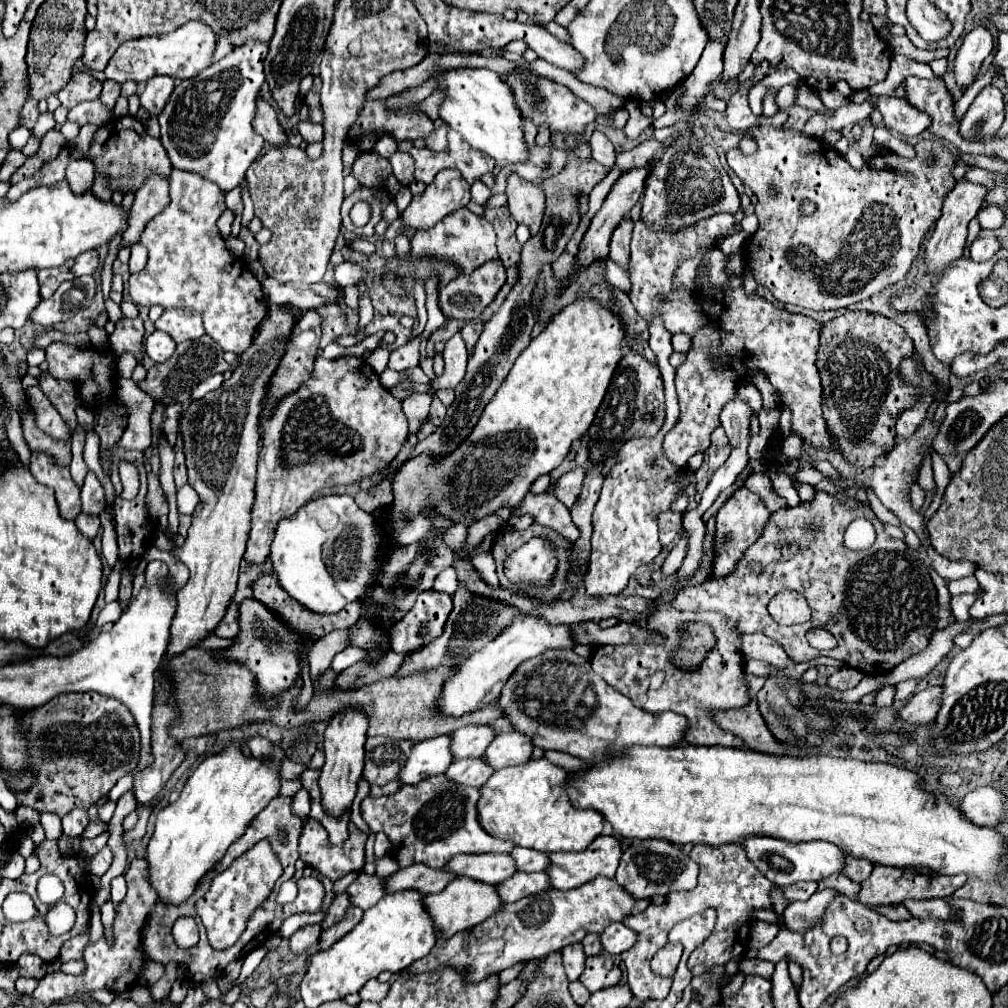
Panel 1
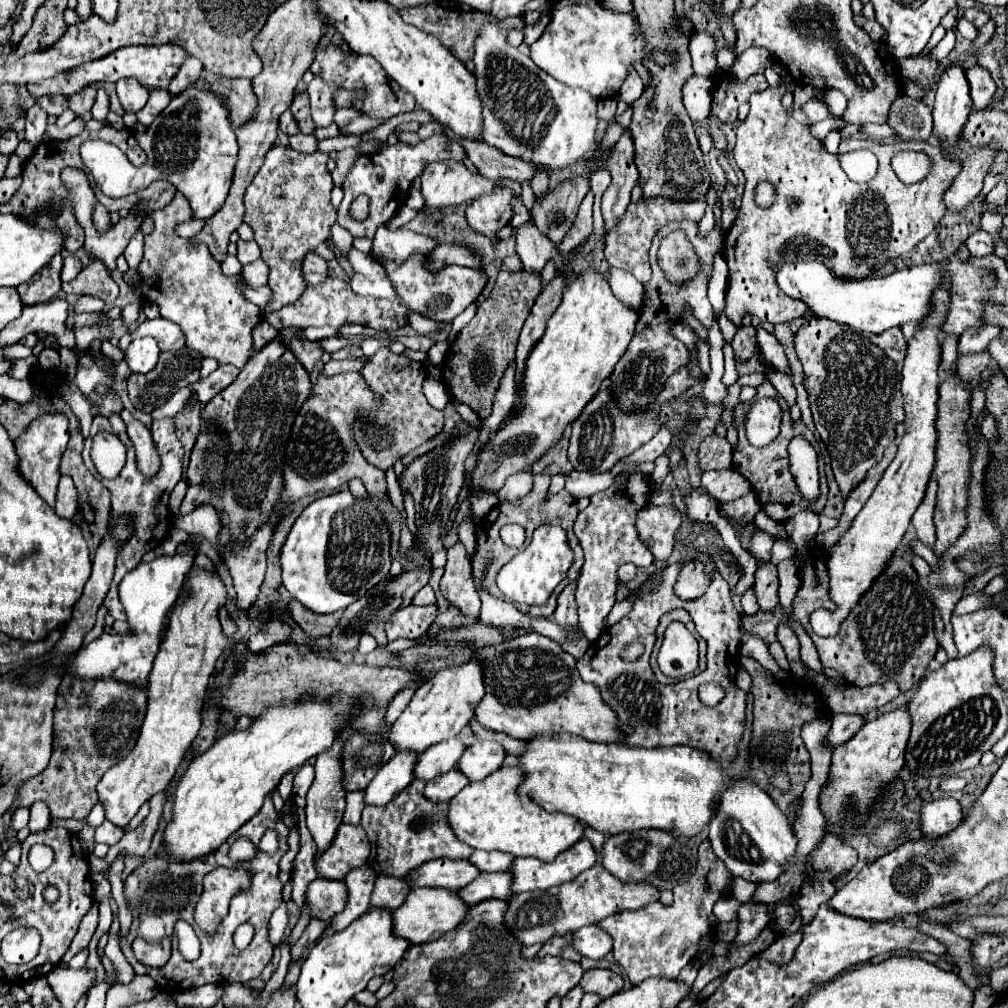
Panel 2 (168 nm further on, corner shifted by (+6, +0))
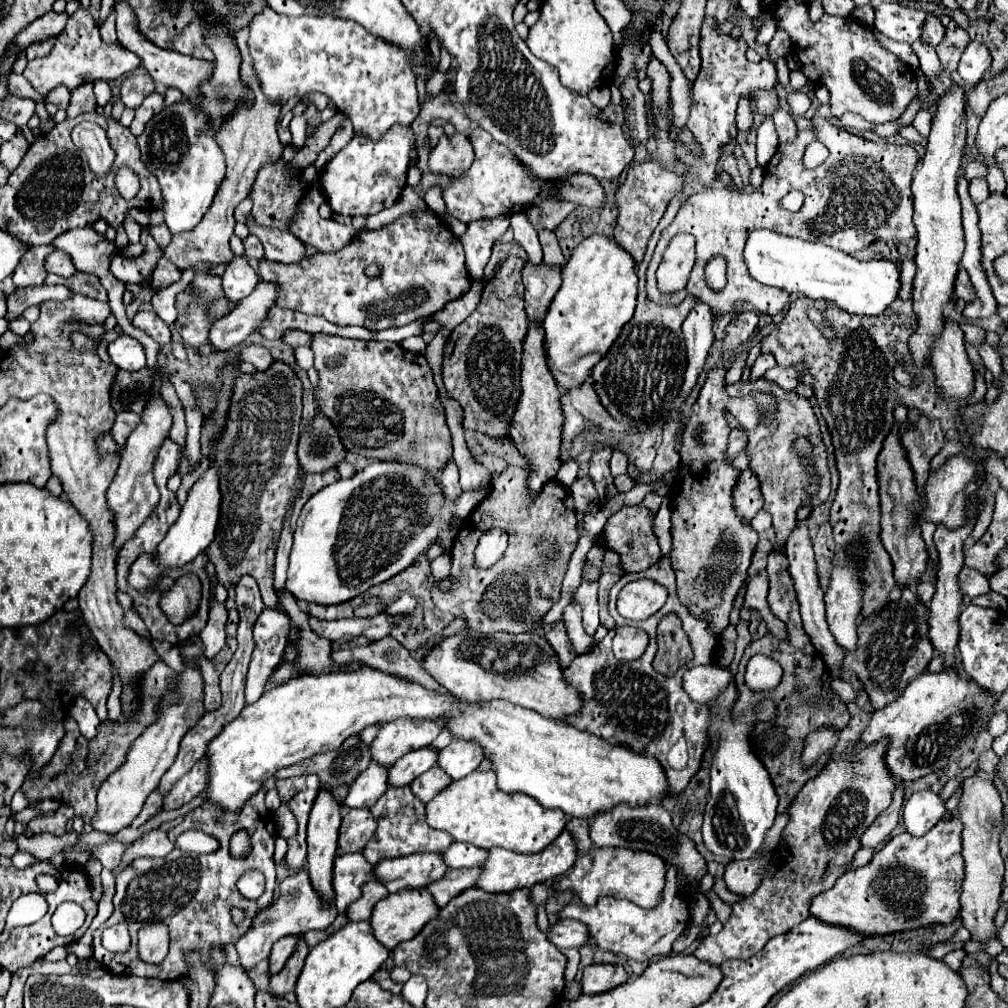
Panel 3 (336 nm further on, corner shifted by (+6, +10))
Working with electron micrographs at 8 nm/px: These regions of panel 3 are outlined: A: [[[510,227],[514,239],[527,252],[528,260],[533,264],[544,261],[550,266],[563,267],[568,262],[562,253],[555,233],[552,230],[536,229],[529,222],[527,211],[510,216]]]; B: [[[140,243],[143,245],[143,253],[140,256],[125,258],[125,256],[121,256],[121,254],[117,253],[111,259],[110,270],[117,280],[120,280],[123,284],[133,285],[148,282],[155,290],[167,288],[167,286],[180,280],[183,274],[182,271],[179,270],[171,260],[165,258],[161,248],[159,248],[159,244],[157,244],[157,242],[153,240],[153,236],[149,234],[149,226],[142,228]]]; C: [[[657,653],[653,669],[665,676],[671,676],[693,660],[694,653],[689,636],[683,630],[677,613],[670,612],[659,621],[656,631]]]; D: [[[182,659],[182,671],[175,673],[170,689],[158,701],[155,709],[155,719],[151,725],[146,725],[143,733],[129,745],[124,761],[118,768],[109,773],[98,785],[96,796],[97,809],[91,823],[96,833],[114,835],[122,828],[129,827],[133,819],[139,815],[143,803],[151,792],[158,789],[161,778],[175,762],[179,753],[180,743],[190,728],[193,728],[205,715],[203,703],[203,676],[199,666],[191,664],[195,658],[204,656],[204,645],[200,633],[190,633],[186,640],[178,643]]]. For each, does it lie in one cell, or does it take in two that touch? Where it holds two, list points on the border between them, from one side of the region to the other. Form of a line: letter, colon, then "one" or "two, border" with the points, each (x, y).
A: two, border (538, 229), (536, 236), (542, 251), (543, 260)
B: two, border (162, 252), (156, 261), (148, 282)
C: one
D: one

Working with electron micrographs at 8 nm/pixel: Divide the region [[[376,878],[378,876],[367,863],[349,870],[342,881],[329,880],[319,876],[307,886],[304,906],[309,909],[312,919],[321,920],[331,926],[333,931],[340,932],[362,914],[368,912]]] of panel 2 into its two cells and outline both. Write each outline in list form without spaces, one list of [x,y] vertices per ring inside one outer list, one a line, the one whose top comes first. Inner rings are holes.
[[[367,863],[349,870],[345,879],[342,880],[347,890],[346,906],[340,914],[333,917],[332,923],[329,925],[333,931],[345,930],[354,920],[368,912],[376,878],[378,876]]]
[[[317,877],[307,886],[305,904],[312,919],[331,925],[333,917],[345,909],[347,890],[344,882]]]

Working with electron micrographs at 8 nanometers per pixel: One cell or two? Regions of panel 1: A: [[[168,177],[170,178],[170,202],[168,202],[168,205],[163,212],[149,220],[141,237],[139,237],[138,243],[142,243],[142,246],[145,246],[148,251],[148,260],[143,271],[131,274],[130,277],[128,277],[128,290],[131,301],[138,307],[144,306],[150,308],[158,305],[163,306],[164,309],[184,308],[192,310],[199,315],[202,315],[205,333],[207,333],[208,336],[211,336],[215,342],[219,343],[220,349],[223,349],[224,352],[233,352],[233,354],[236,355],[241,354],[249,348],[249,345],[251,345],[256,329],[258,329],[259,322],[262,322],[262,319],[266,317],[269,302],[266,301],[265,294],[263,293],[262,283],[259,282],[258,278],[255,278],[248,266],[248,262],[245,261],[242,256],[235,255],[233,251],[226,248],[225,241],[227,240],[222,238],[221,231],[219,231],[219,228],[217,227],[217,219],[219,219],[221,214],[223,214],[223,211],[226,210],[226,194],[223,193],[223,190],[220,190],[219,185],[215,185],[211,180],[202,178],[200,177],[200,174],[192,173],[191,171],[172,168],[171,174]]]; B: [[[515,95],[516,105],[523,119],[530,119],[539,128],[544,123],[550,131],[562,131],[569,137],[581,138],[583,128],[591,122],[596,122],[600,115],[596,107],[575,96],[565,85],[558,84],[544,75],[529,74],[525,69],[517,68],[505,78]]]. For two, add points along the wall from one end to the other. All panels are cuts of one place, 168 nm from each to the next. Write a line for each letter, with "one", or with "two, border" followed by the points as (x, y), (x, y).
A: one
B: one

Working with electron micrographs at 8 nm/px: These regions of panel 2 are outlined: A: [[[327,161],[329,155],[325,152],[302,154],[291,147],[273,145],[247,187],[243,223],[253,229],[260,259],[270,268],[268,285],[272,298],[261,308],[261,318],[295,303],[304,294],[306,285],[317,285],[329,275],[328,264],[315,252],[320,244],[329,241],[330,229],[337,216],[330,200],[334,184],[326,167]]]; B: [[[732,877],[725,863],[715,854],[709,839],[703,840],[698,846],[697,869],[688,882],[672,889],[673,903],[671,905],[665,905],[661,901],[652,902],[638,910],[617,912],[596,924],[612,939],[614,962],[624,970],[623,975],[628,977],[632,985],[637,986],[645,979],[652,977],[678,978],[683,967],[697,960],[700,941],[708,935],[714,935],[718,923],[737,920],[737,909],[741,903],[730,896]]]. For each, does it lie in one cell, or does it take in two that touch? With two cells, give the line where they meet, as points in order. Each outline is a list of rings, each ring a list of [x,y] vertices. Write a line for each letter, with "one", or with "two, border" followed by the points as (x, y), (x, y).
A: two, border (314, 250), (308, 252), (300, 264), (301, 273), (306, 284)
B: two, border (730, 896), (721, 897), (712, 906), (712, 913), (717, 923)

